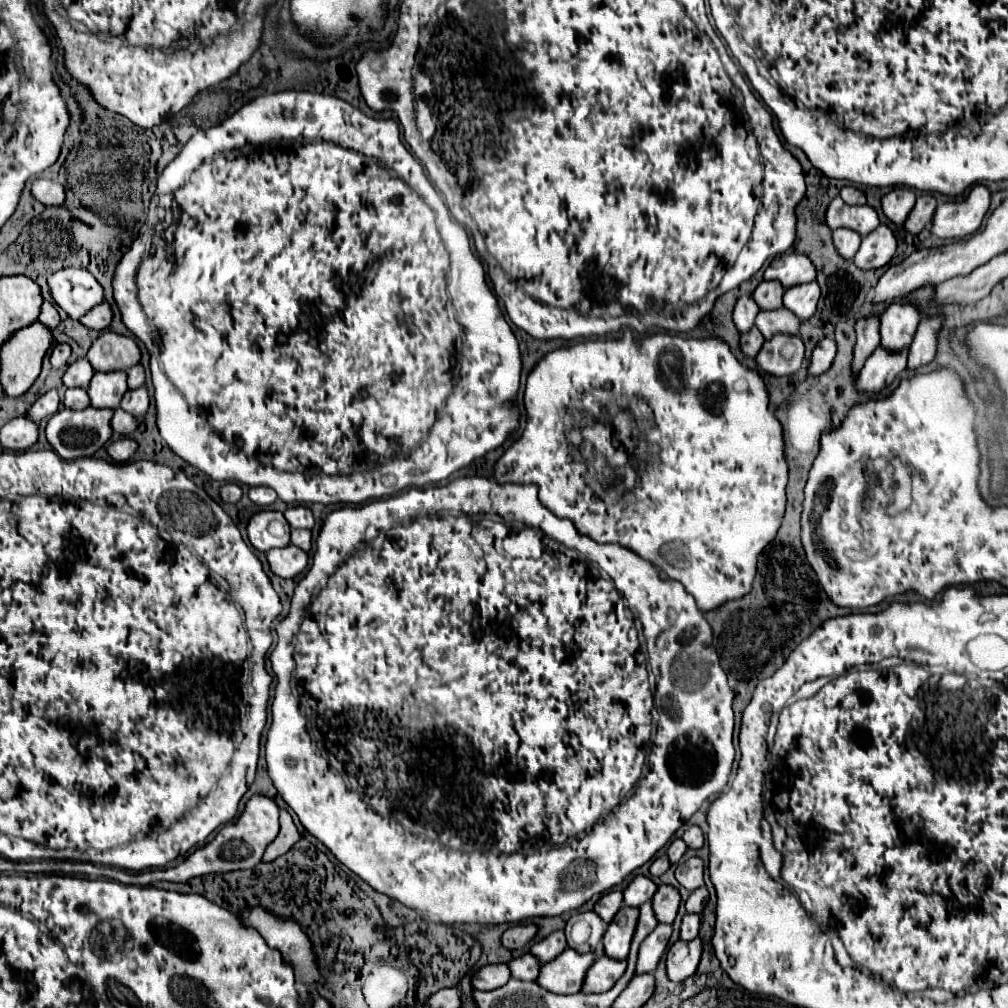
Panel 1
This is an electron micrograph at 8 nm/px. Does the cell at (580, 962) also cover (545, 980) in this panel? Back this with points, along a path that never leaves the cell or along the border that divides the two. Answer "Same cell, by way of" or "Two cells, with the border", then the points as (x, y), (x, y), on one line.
Same cell, by way of (566, 974)

